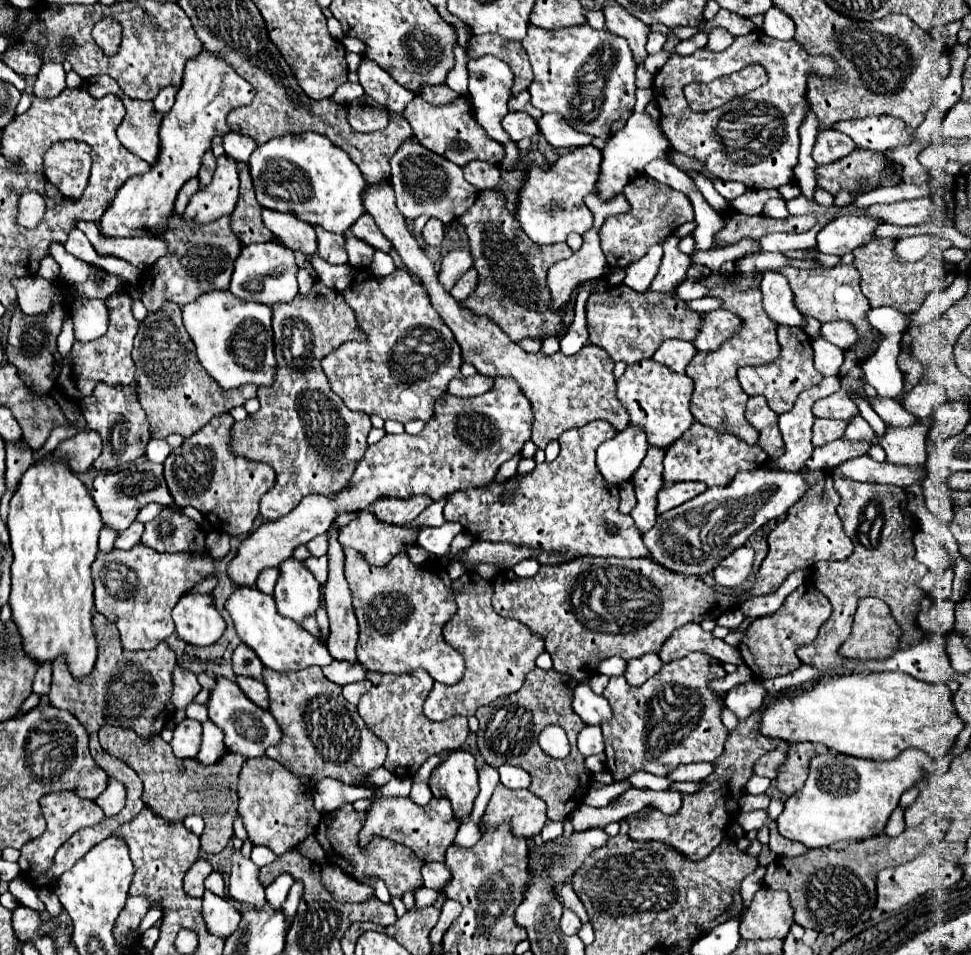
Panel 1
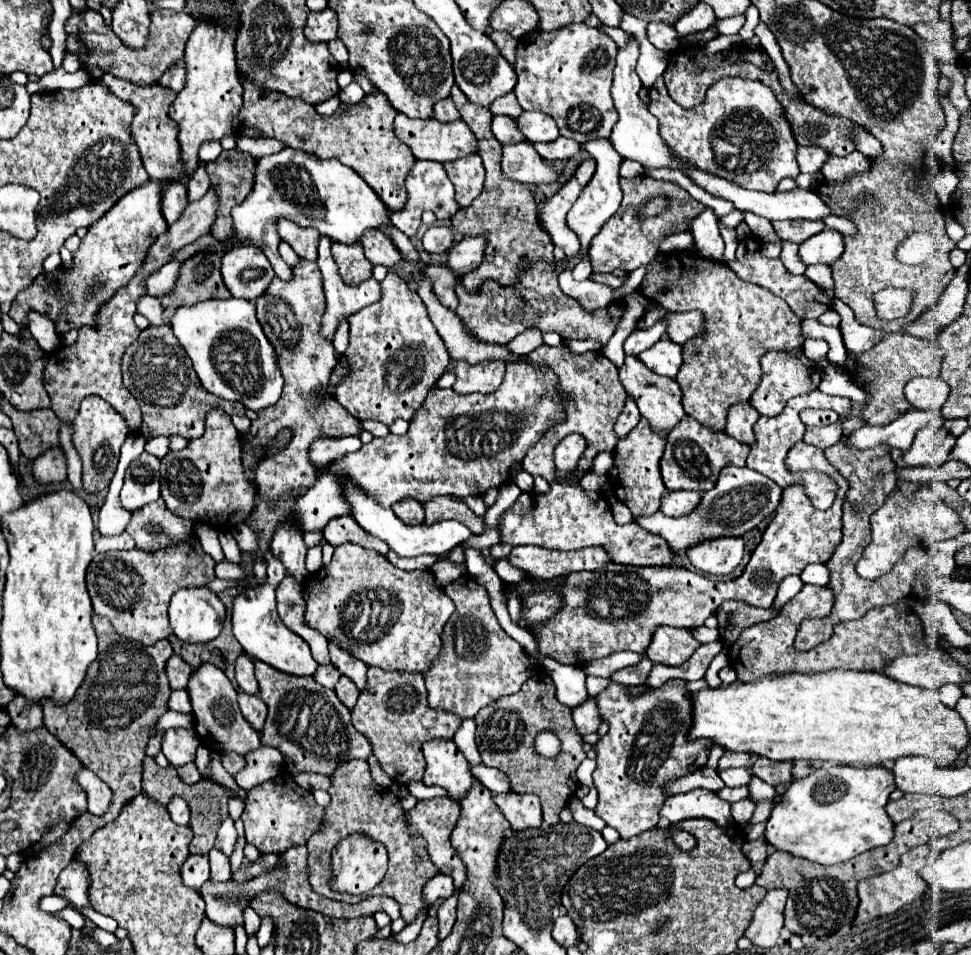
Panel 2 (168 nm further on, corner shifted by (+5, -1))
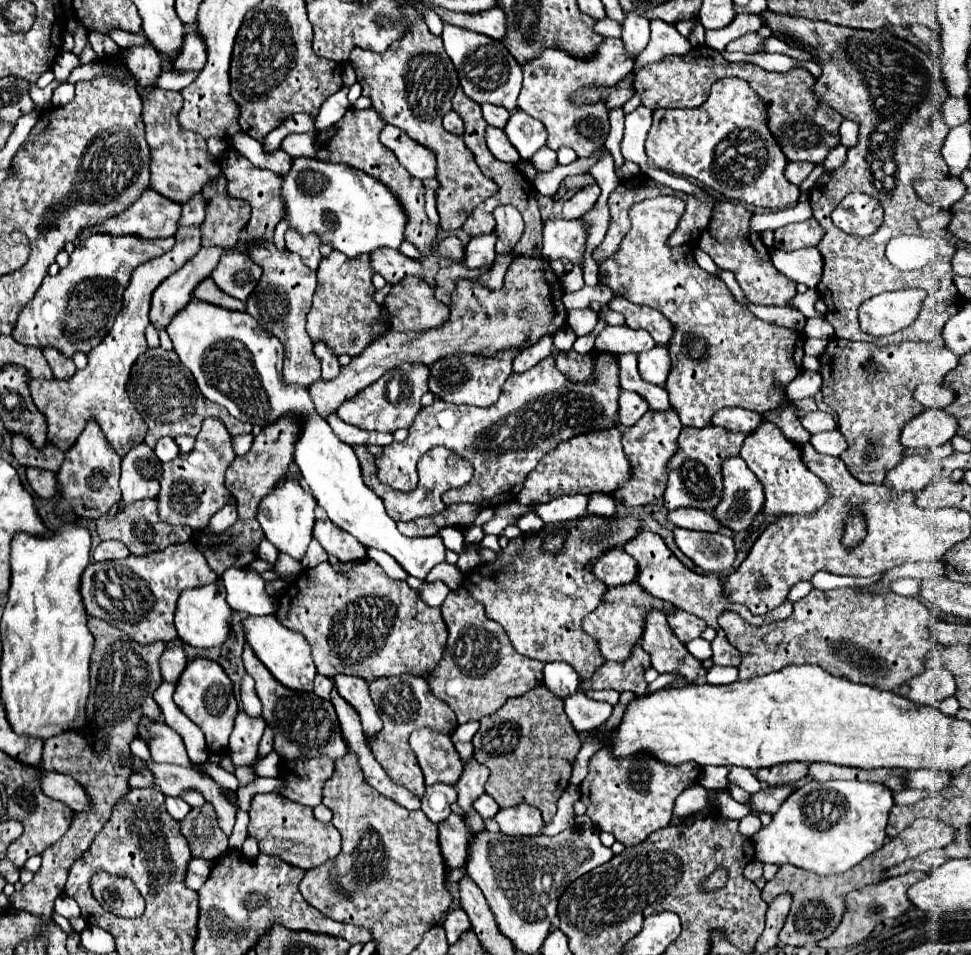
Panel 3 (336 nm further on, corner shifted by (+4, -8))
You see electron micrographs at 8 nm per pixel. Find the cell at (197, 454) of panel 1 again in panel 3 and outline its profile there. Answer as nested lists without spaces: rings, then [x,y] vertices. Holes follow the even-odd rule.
[[[206,418],[202,422],[202,430],[196,436],[194,450],[188,454],[176,456],[164,464],[164,474],[160,480],[160,496],[158,496],[158,514],[168,524],[186,524],[194,532],[208,526],[210,518],[222,510],[224,506],[236,506],[236,498],[224,484],[224,474],[228,466],[234,462],[236,454],[232,450],[232,438],[224,428],[224,422],[218,418]]]

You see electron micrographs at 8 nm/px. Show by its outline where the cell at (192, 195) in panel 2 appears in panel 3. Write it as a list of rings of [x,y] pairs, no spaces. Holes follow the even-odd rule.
[[[194,194],[188,202],[182,204],[182,218],[180,218],[180,224],[182,224],[182,226],[202,224],[202,222],[204,222],[204,208],[206,208],[204,196],[202,196],[202,194]]]

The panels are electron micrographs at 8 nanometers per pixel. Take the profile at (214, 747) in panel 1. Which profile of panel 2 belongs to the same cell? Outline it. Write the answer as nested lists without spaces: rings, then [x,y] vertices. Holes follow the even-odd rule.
[[[187,763],[185,767],[179,767],[177,769],[177,773],[179,773],[179,779],[183,781],[185,779],[185,783],[189,785],[189,783],[199,783],[201,781],[201,775],[199,775],[199,771],[197,771],[197,767],[195,767],[195,763]]]

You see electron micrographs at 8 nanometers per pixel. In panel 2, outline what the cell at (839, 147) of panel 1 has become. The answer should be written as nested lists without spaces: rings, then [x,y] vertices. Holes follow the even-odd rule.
[[[809,145],[809,147],[799,147],[795,159],[801,173],[819,173],[823,163],[829,159],[829,153],[825,149]]]

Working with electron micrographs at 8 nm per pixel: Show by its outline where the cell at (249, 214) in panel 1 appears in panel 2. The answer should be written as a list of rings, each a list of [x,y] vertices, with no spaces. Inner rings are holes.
[[[223,151],[215,161],[205,163],[205,171],[207,171],[207,175],[211,179],[211,185],[217,193],[217,197],[219,197],[219,209],[217,209],[215,223],[211,225],[211,235],[219,241],[225,241],[233,235],[231,207],[243,203],[245,197],[253,189],[253,183],[255,183],[255,157],[251,157],[249,153],[241,153],[241,151]]]

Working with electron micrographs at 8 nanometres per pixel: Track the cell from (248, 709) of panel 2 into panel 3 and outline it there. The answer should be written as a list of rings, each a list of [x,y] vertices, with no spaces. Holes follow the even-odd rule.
[[[244,710],[238,712],[234,732],[230,736],[230,746],[228,746],[234,766],[244,766],[244,764],[256,762],[258,742],[262,738],[264,728],[266,728],[264,718],[252,718]]]

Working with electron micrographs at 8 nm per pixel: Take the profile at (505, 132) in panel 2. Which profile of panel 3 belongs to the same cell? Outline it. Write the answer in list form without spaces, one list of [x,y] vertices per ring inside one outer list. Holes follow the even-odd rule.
[[[488,126],[486,128],[486,144],[490,148],[490,152],[502,160],[502,162],[510,162],[510,164],[516,164],[516,160],[520,160],[520,154],[516,152],[516,148],[510,144],[508,136],[504,134],[502,128],[494,128],[494,126]]]

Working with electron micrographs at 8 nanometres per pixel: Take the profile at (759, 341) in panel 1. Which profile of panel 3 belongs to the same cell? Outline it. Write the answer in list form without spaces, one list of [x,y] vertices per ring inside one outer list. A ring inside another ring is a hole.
[[[656,196],[634,204],[630,208],[632,228],[624,236],[624,242],[616,256],[600,264],[600,280],[606,282],[614,290],[614,294],[624,292],[630,302],[656,308],[674,324],[676,330],[672,336],[672,344],[668,346],[672,356],[672,370],[664,388],[668,390],[672,408],[676,408],[682,424],[704,428],[724,406],[740,406],[746,410],[756,410],[760,414],[776,408],[782,398],[782,394],[776,390],[776,384],[788,384],[802,370],[804,336],[792,328],[756,318],[748,306],[740,304],[732,296],[730,288],[718,276],[708,274],[696,264],[690,246],[666,246],[666,238],[676,228],[684,206],[686,204],[678,196]]]

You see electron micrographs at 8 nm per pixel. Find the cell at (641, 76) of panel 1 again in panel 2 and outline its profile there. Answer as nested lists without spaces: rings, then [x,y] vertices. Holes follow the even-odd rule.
[[[601,25],[598,27],[600,31],[609,35],[618,45],[619,48],[625,47],[627,41],[629,41],[629,37],[631,36],[629,33],[626,33],[621,28],[617,27],[608,27],[606,25]]]

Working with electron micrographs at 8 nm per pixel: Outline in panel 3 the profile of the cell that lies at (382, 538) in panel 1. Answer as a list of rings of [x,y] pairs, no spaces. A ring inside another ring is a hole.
[[[328,518],[316,520],[314,538],[322,544],[322,548],[328,554],[336,556],[340,562],[366,556],[366,546],[360,544],[352,534],[348,534],[342,528],[338,528],[336,524],[332,524]]]

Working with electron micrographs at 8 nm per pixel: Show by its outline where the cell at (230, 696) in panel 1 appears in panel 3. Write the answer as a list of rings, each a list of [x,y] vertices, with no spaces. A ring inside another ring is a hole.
[[[206,658],[190,660],[176,684],[174,702],[204,732],[208,750],[212,754],[220,754],[228,750],[228,740],[234,728],[234,718],[238,714],[238,702],[234,698],[230,678],[224,674],[224,670],[216,662],[206,660]]]

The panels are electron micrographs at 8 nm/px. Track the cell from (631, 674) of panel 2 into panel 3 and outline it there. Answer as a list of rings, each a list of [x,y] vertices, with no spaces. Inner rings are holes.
[[[636,644],[636,652],[632,652],[632,660],[626,660],[624,664],[608,664],[604,662],[588,680],[580,682],[582,690],[616,690],[616,692],[634,692],[642,696],[646,692],[646,680],[644,680],[644,668],[650,666],[648,654]]]

